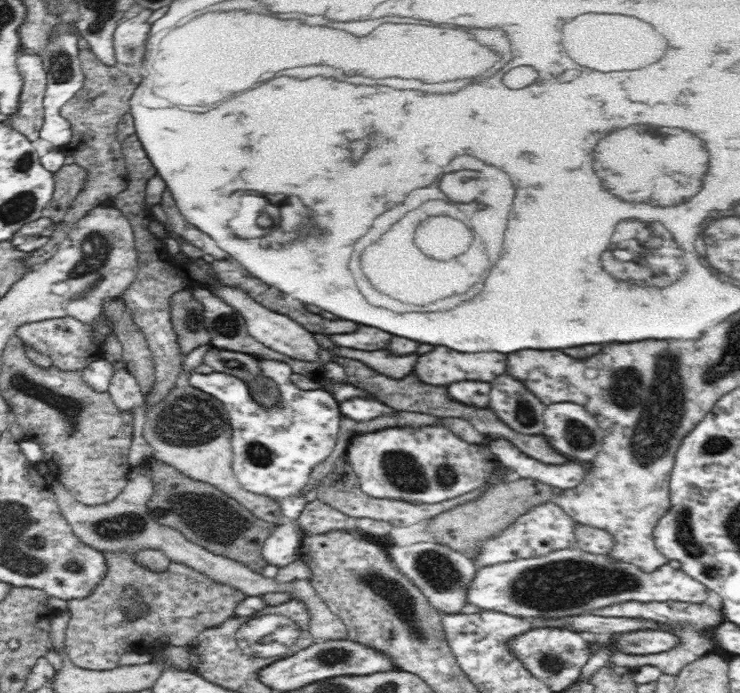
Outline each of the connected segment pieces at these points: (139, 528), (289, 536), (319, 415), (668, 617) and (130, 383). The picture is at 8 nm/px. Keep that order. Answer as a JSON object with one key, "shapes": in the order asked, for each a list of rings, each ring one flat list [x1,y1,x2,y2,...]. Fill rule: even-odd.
{"shapes":[[[134,472,134,474,130,474,128,486,124,488,124,492,120,492,120,496,116,496,116,500,112,500,110,504,100,504,98,508,94,508,94,506,76,502,72,496,66,496,66,500,62,500,62,504,60,504,62,506,60,510,66,516,66,520,70,522,74,534,96,552,130,552,130,554,138,556,140,550,158,550,158,552,166,554,170,562,190,566,192,570,206,574,214,582,232,586,232,588,244,592,246,596,260,598,262,594,270,594,270,592,292,592,294,594,292,598,302,600,308,606,308,612,310,612,308,630,316,642,348,640,348,630,346,630,344,620,328,608,328,604,318,596,312,582,294,580,288,584,276,584,274,578,264,578,262,574,256,574,254,570,250,570,246,564,226,558,226,556,218,556,218,554,190,542,182,532,178,532,170,526,160,526,158,522,152,520,150,510,148,510,148,500,152,498,152,494,154,494,154,484,140,480,140,476]],[[294,524,276,526,272,536,264,542,264,560,270,566,284,568,290,562,300,560,300,532]],[[262,360,266,376,280,386,282,404,278,408,262,408,250,394,250,388,238,376,224,372,192,374,190,384,208,396,214,396,226,408,226,420,232,426,232,466,238,482,248,492,272,498,296,498,306,486,312,468,330,458,340,436,340,400,328,390,300,390,292,382,292,368,282,362]],[[672,600,670,602,654,602,654,604,620,602,620,604,612,604,612,606,594,608,590,614,592,616,606,616,606,618,644,618,644,620,654,620,658,624,666,624,670,628,670,632,680,638,680,642,682,642,680,646,676,646,676,648,672,648,668,652,662,652,662,654,614,652,610,656,610,664,614,664,618,668,632,668,632,670,638,670,640,666,656,666,664,674,670,674,670,676,678,676,688,664,696,662,698,658,706,656,708,652,712,652,716,648,716,644,712,642,710,630,724,622,724,614,720,610,712,610,712,606,706,606,706,604,682,604,682,602,672,602]],[[116,372,112,376,108,392,112,394,112,400,120,412,134,412,134,408,142,406,146,394,142,394,142,388,138,380,130,372]]]}

